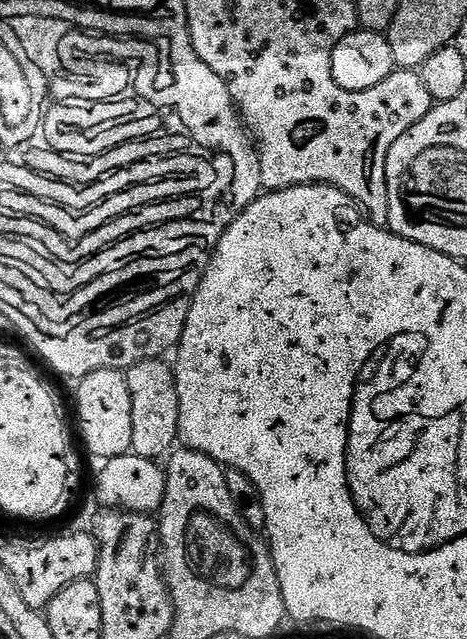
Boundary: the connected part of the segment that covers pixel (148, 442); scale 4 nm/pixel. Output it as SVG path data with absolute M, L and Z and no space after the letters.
M163 358L147 359L129 367L126 374L130 389L130 421L132 422L131 454L159 460L178 443L178 389L176 372L164 364Z

